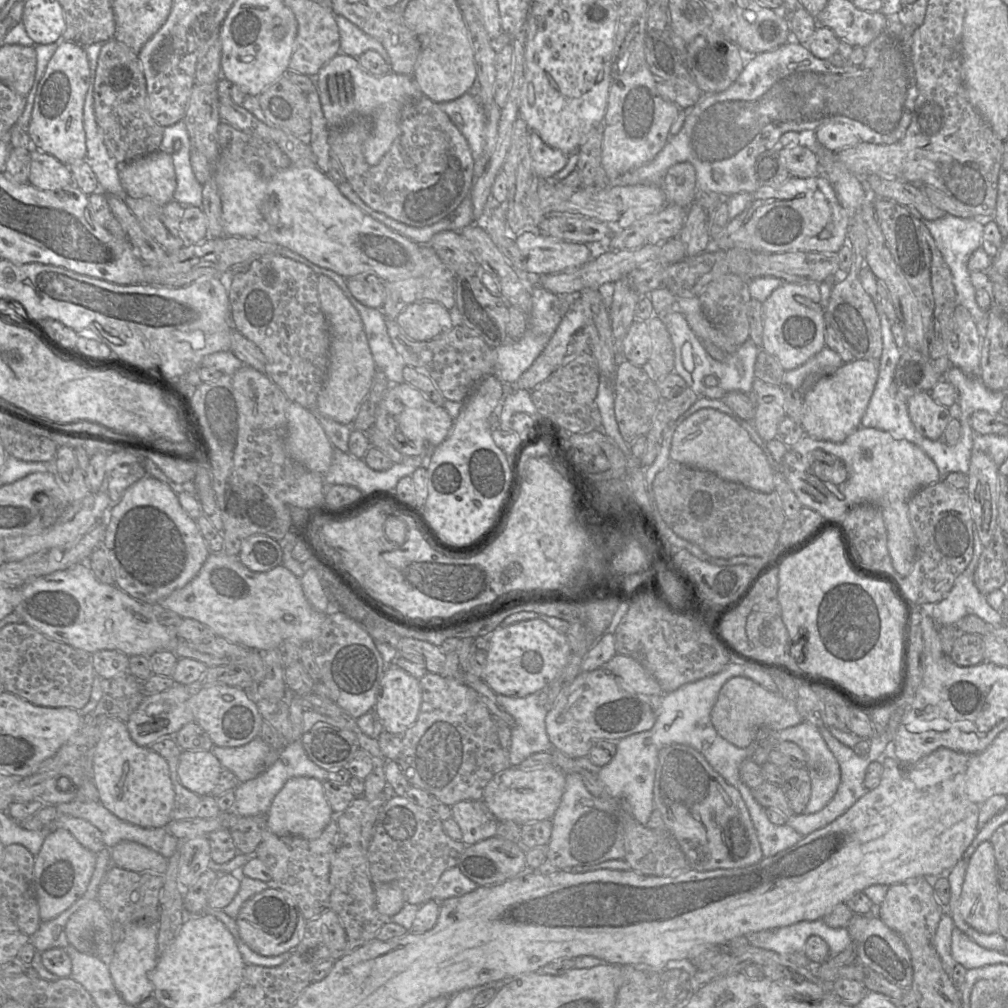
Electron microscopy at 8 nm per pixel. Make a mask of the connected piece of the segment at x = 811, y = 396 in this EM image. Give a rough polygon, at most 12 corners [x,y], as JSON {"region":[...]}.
{"region":[[853,359],[804,393],[801,426],[843,442],[860,427],[879,361]]}

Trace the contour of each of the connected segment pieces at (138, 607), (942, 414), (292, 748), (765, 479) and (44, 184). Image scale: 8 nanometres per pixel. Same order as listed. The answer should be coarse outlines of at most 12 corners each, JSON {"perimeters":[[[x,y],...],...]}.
{"perimeters":[[[87,562],[12,592],[14,612],[91,654],[174,650],[175,629]],[[927,391],[906,403],[917,431],[939,440],[952,419]],[[301,739],[234,790],[233,811],[266,814],[294,777],[328,780],[329,771],[307,756]],[[704,408],[675,430],[670,458],[760,493],[763,451],[732,417]],[[32,149],[28,183],[43,191],[74,185],[68,165]]]}

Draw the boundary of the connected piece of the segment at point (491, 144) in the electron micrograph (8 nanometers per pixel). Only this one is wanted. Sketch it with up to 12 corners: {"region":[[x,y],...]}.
{"region":[[471,93],[439,103],[466,138],[473,185],[496,149],[501,109]]}

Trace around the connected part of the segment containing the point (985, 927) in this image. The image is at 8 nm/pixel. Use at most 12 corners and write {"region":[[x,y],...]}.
{"region":[[990,840],[969,859],[960,896],[963,920],[998,931],[997,865]]}

